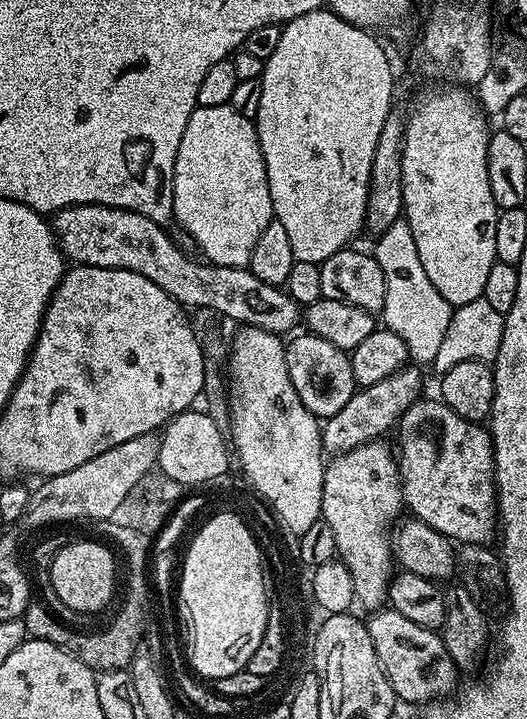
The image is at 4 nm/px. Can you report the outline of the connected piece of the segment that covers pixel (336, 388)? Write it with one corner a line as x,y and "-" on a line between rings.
293,335
293,340
289,339
284,349
286,366
290,370
290,382
294,382
294,390
298,390
298,398
302,398
302,406
306,406
310,414
318,418
338,414
338,410
342,410
342,406
346,406
346,402
350,402
350,398
358,391
351,355
326,342
326,338
303,335

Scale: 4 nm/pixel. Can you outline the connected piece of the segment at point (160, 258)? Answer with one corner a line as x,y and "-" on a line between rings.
72,204
55,213
54,231
60,251
73,265
134,270
142,278
150,278
154,286
162,286
185,309
209,308
237,320
237,325
261,328
278,337
291,333
291,328
301,323
301,305
283,287
262,282
249,267
213,266
199,259
191,260
178,245
172,244
161,225
142,214
101,204

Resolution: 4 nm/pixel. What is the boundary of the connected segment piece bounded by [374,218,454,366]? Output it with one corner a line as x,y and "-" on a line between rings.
401,218
394,221
387,230
379,233
375,240
374,255
386,278
383,327
389,328
402,338
402,342
406,342
408,353
417,365
431,365
438,356
442,338
446,338
446,329
450,326
454,306
446,302
442,294
438,294
434,282
430,282
426,275
426,270
418,259
418,246
414,246
414,234
410,234
407,220

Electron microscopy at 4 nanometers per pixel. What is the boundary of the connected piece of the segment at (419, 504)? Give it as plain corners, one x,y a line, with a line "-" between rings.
421,398
406,410
398,425
398,463
400,489
404,492
407,511
426,526
434,526
438,534
448,537
457,545
488,544
498,532
496,511
496,471
491,431
483,423
454,414
439,398

